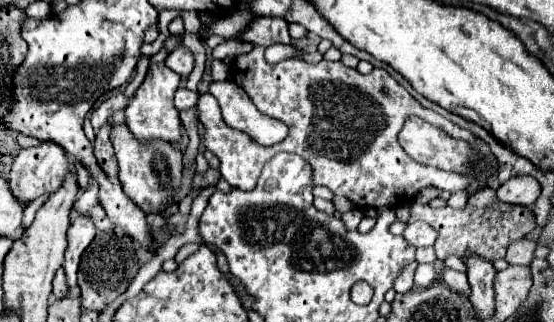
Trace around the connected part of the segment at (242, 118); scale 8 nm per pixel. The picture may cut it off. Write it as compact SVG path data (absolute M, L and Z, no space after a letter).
M212 81L210 93L218 99L224 121L230 127L248 133L260 145L276 145L286 139L286 123L262 115L246 91L242 91L234 81Z

